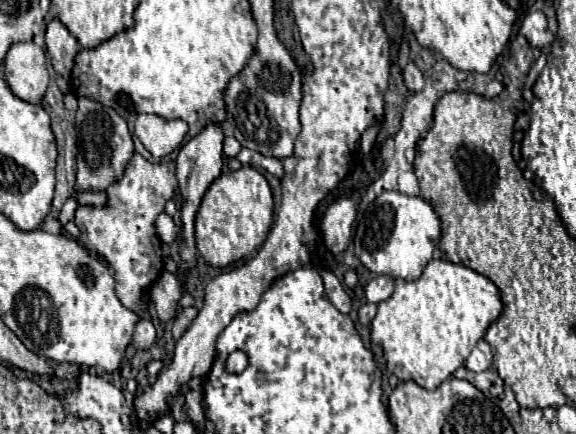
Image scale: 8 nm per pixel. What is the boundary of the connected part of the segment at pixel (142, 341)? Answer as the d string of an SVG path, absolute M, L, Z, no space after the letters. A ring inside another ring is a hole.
M141 318L135 326L135 332L133 332L133 344L139 350L147 350L153 342L155 342L155 326L151 320Z

